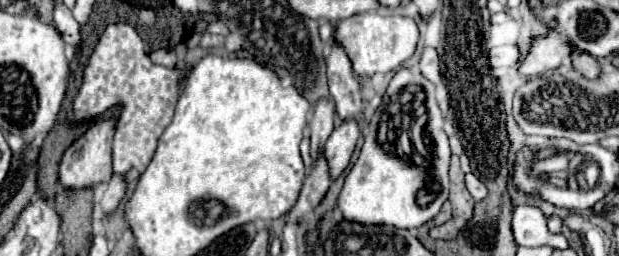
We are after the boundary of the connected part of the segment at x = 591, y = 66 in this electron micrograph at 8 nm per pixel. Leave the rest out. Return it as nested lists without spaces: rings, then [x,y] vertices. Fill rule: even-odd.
[[[575,52],[573,56],[573,66],[577,72],[583,76],[597,76],[599,74],[599,64],[593,56],[583,56],[583,52]]]

